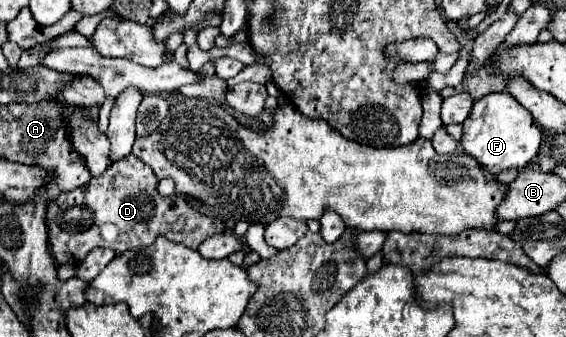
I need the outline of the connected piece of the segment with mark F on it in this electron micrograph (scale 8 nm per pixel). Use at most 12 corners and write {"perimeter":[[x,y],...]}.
{"perimeter":[[510,93],[474,101],[464,151],[490,171],[522,169],[542,129]]}

